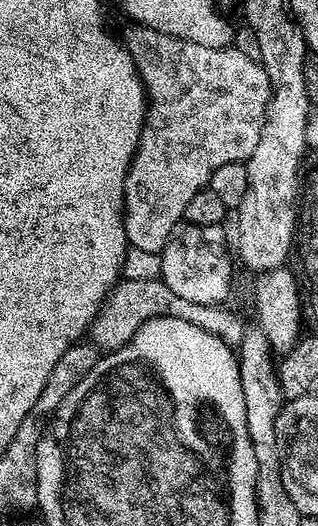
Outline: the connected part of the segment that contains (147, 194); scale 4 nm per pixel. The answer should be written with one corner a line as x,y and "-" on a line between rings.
137,23
128,32
126,47
128,53
132,55
132,61
136,67
136,73
140,76
140,81
144,83
146,93
146,111
144,114
144,129
140,135
140,141
136,147
136,153
132,159
132,164
126,174
124,183
124,228
128,232
128,243
133,249
140,252
154,252
160,254
167,246
169,237
177,231
178,225
184,220
186,205
190,203
190,198
198,194
203,188
208,187
210,174
218,170
218,166
226,166
226,162
244,162
254,154
254,146
258,146
260,132
264,128
264,123
260,120
260,111
267,112
268,105
264,102
264,66
259,59
247,56
244,52
239,52
236,46
227,48
215,48
214,46
200,46
197,42
186,41
182,37
172,37
170,34
160,33
156,29
148,28
144,24

